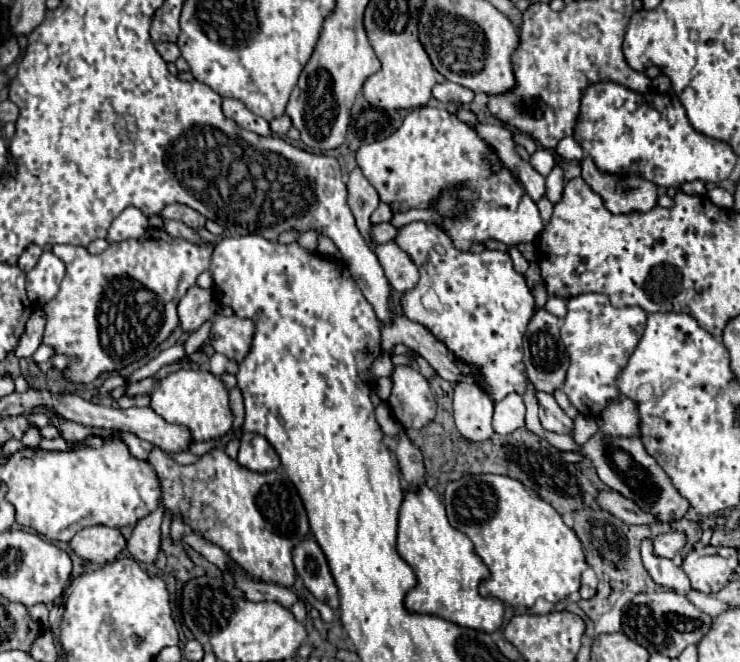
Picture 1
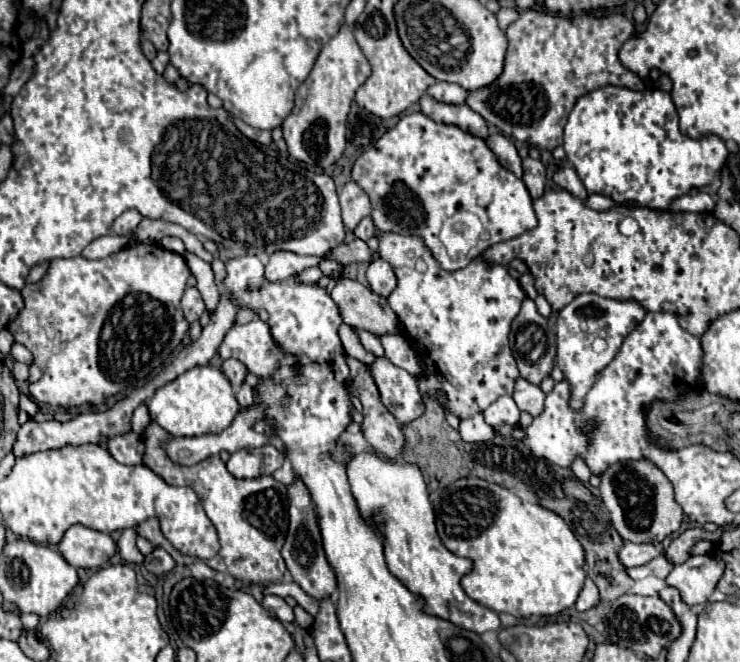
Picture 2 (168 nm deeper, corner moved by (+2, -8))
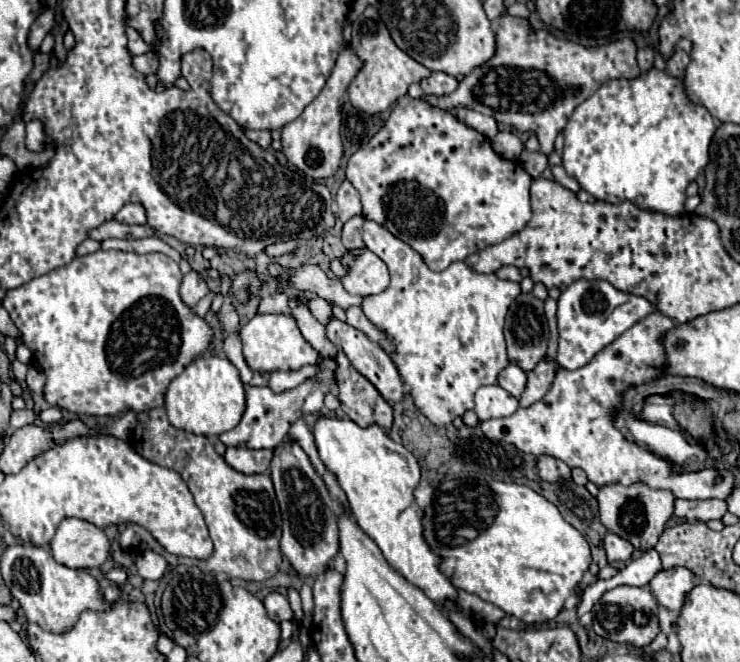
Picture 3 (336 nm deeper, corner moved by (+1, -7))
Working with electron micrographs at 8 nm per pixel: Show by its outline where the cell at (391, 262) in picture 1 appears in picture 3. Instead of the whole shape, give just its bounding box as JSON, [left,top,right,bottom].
[341,249,389,295]

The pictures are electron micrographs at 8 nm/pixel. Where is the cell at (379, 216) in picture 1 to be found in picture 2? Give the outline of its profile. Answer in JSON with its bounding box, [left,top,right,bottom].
[354,216,376,240]

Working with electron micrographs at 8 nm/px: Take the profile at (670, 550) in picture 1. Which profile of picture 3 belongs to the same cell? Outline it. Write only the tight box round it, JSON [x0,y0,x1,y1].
[603,533,633,563]

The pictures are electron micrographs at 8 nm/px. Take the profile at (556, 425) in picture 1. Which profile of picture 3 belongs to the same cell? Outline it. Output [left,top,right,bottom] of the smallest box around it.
[497,365,527,397]

